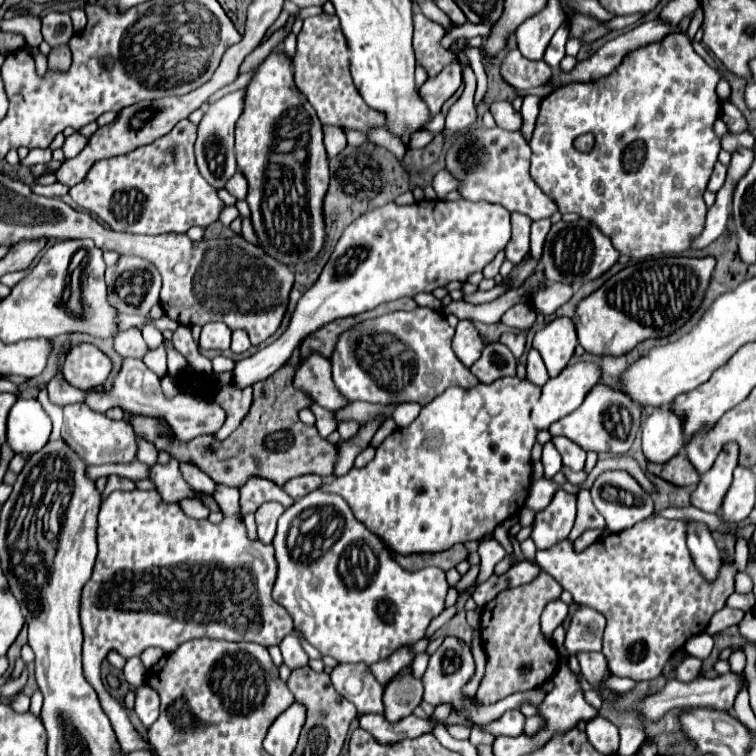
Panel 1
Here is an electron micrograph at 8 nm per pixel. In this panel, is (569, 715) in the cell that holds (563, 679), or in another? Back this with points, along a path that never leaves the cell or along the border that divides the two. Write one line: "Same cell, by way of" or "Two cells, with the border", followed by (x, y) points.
Same cell, by way of (561, 697)

